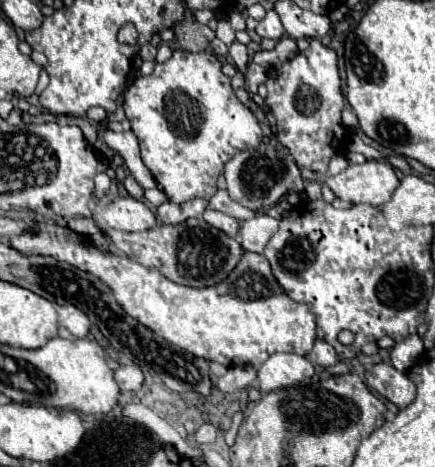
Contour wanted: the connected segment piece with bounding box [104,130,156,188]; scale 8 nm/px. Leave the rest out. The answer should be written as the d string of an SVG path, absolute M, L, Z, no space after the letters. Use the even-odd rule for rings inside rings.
M104 130L104 140L106 140L106 144L108 144L114 152L118 152L118 154L124 158L124 162L126 162L130 174L136 178L136 182L138 182L142 188L156 188L154 176L150 174L150 170L146 170L146 166L144 166L144 162L142 162L142 158L140 158L138 140L136 140L136 136L134 136L132 130L118 132L118 134Z

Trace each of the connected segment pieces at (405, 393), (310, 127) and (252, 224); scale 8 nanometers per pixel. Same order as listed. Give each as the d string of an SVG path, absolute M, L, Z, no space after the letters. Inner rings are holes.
M374 364L370 370L366 370L364 380L372 390L388 398L398 408L408 406L416 398L414 382L410 382L410 378L406 378L404 372L398 372L392 364Z
M310 40L310 46L284 62L276 70L276 78L268 78L266 86L266 102L278 124L278 140L290 150L300 168L326 174L328 162L338 152L340 138L344 138L340 112L346 98L342 96L336 52L318 40Z
M260 214L258 218L244 220L240 222L240 244L248 252L262 254L276 230L278 230L278 220L268 214Z

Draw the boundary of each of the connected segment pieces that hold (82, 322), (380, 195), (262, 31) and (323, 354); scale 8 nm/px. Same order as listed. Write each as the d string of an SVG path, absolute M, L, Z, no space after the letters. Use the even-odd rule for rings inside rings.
M66 304L66 306L58 308L58 324L64 326L70 334L74 334L78 338L88 336L88 330L90 330L88 316L74 304Z
M368 160L364 164L348 166L336 176L328 176L326 184L340 200L382 206L392 198L400 180L390 164Z
M268 10L266 16L264 16L264 20L258 22L256 34L260 38L272 38L272 40L280 40L284 36L282 22L278 22L278 14L274 14L274 10Z
M316 340L312 352L308 354L308 360L310 360L312 364L318 364L318 366L328 368L328 366L334 366L334 364L338 362L338 354L336 354L336 350L334 350L328 342Z

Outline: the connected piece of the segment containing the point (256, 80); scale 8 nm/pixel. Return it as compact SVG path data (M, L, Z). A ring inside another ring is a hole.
M248 62L248 70L246 70L246 90L256 94L258 86L266 82L266 70L254 62Z

